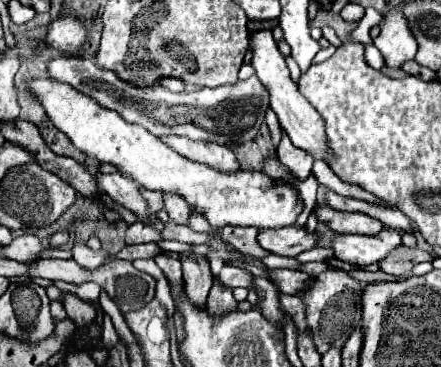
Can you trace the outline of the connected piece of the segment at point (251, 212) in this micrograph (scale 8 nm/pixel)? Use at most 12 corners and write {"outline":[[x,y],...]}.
{"outline":[[53,79],[29,81],[79,151],[145,189],[183,195],[213,227],[265,229],[297,257],[319,235],[263,171],[189,161]]}

